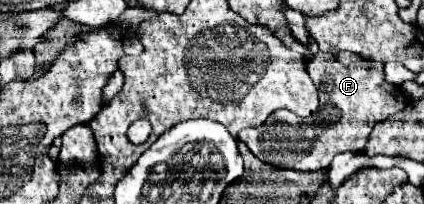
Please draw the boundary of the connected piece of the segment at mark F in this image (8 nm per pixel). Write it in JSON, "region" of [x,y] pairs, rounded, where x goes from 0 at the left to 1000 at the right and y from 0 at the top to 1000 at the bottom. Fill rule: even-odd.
{"region":[[[745,260],[726,309],[726,368],[750,426],[755,525],[764,525],[769,603],[726,603],[712,632],[708,623],[670,632],[656,613],[623,603],[618,623],[566,642],[566,691],[575,691],[613,789],[642,819],[703,828],[703,838],[774,828],[788,760],[816,740],[849,750],[882,613],[915,583],[934,544],[948,544],[948,525],[962,515],[962,475],[958,466],[948,475],[948,456],[929,417],[910,407],[901,328],[892,328],[877,299],[807,319],[783,270]],[[656,681],[665,701],[642,701]]]}

